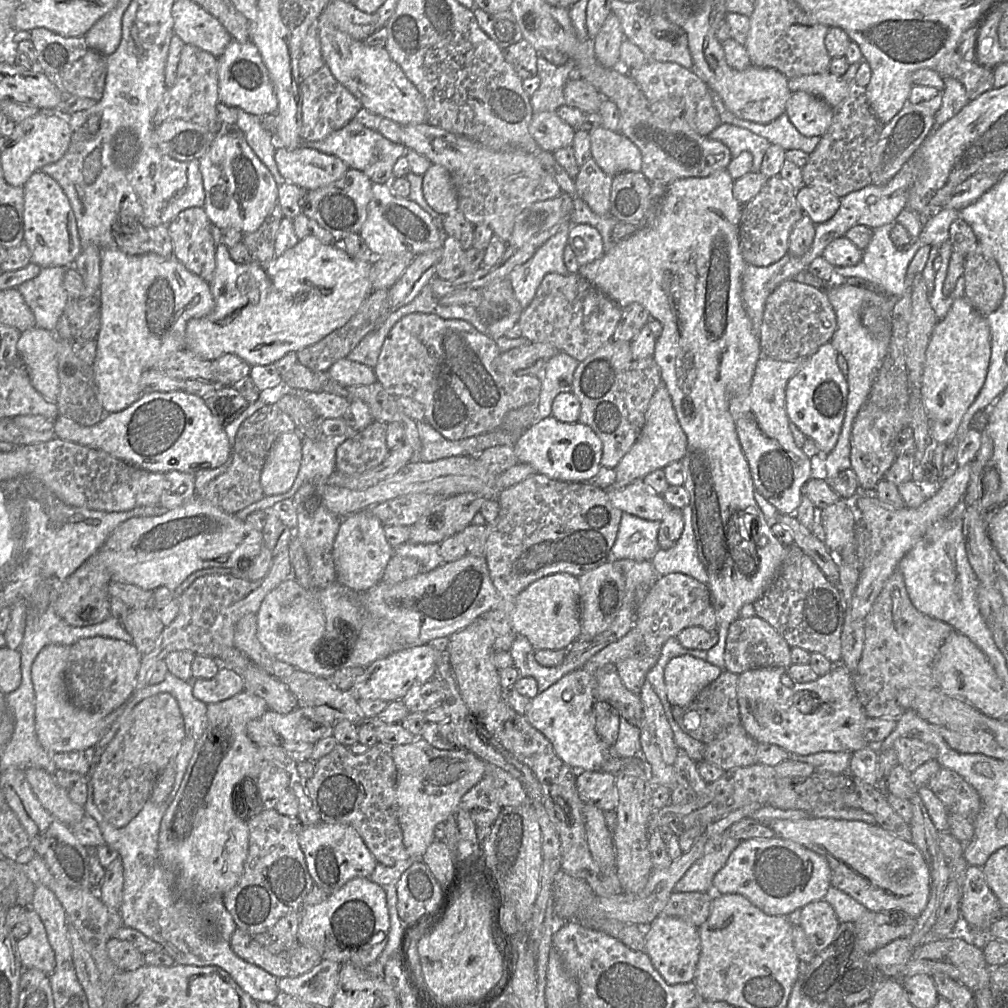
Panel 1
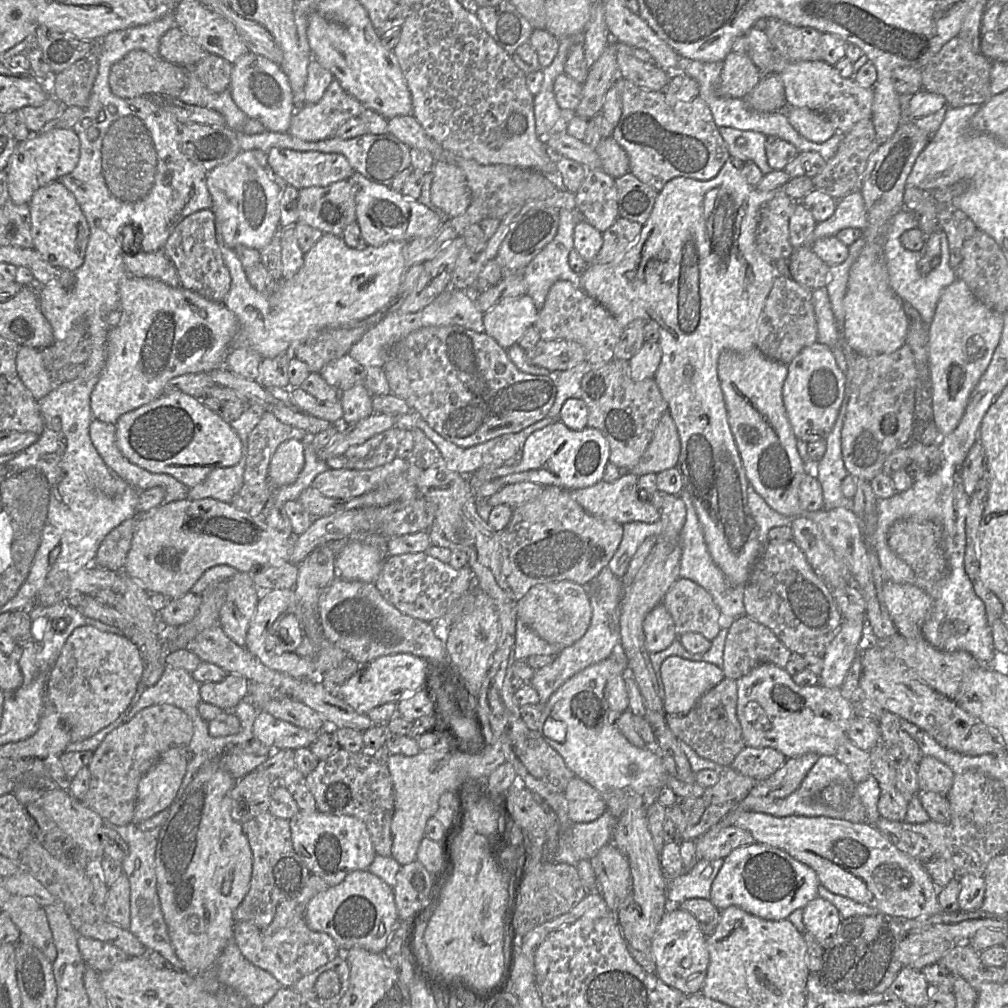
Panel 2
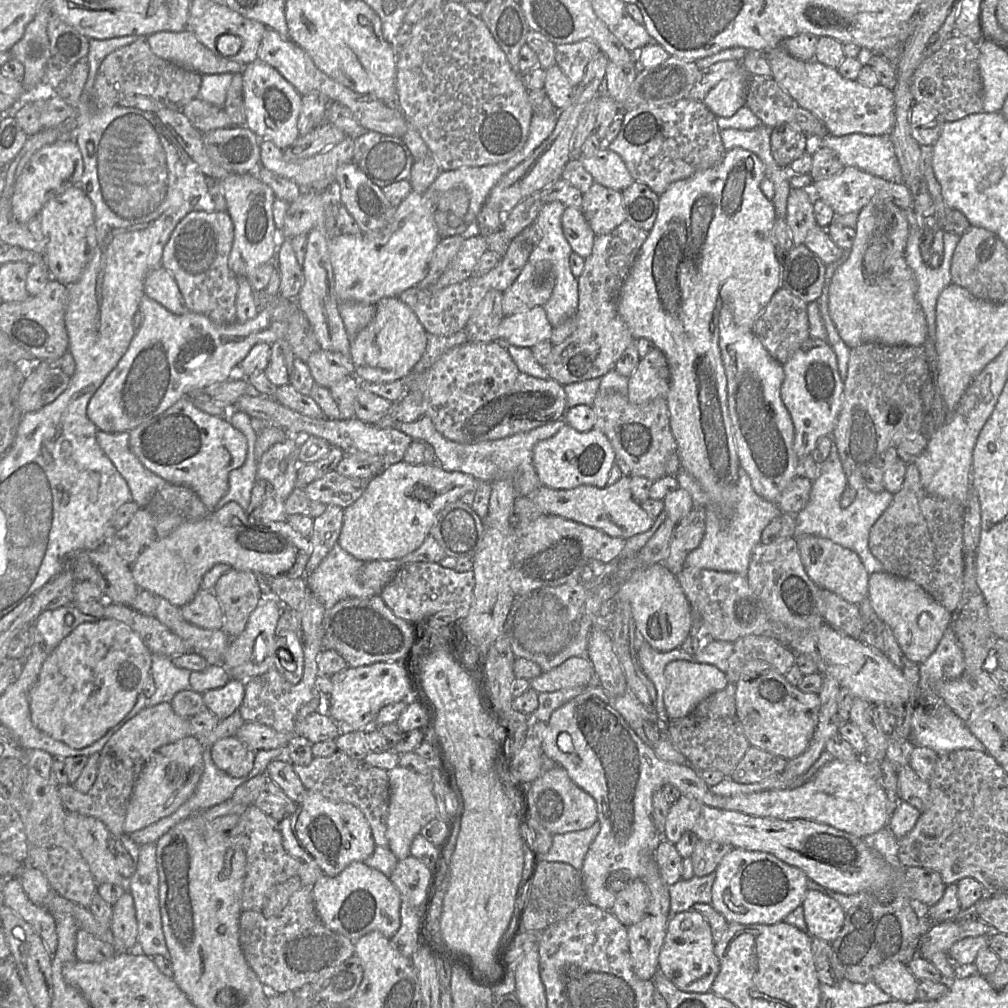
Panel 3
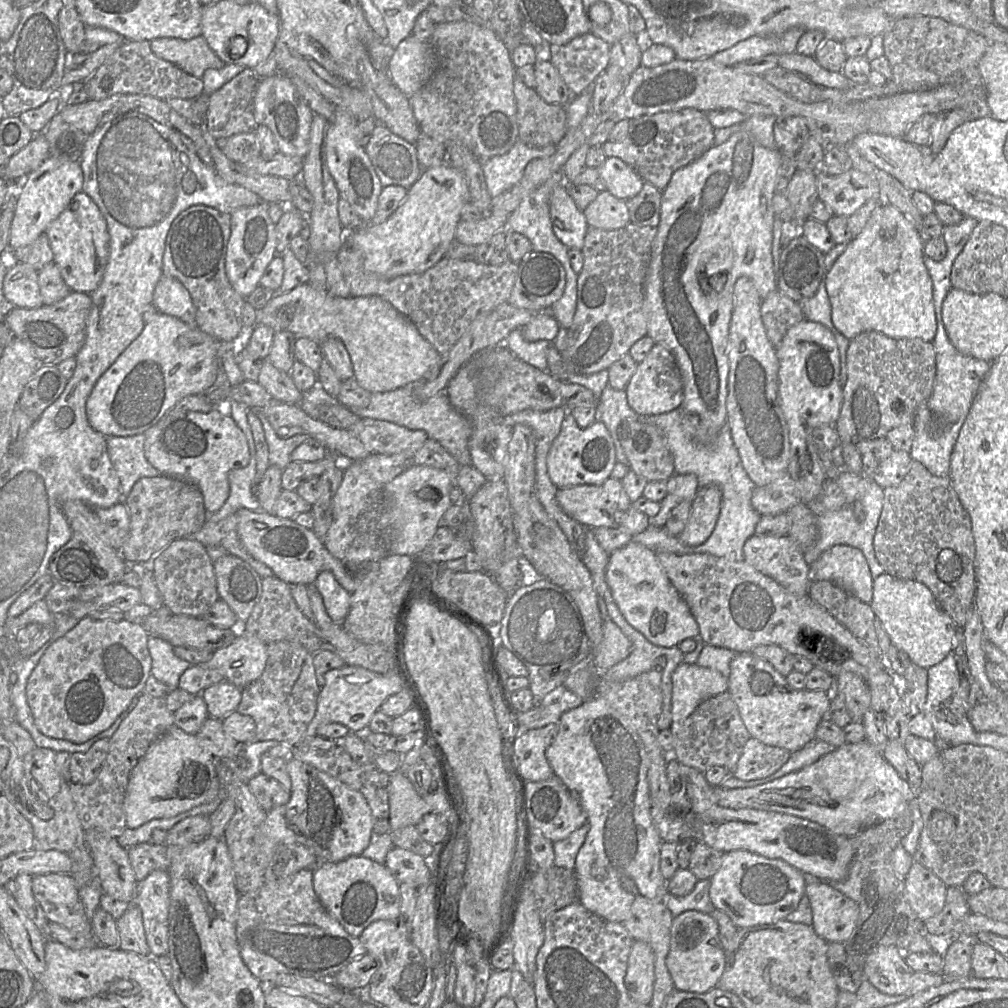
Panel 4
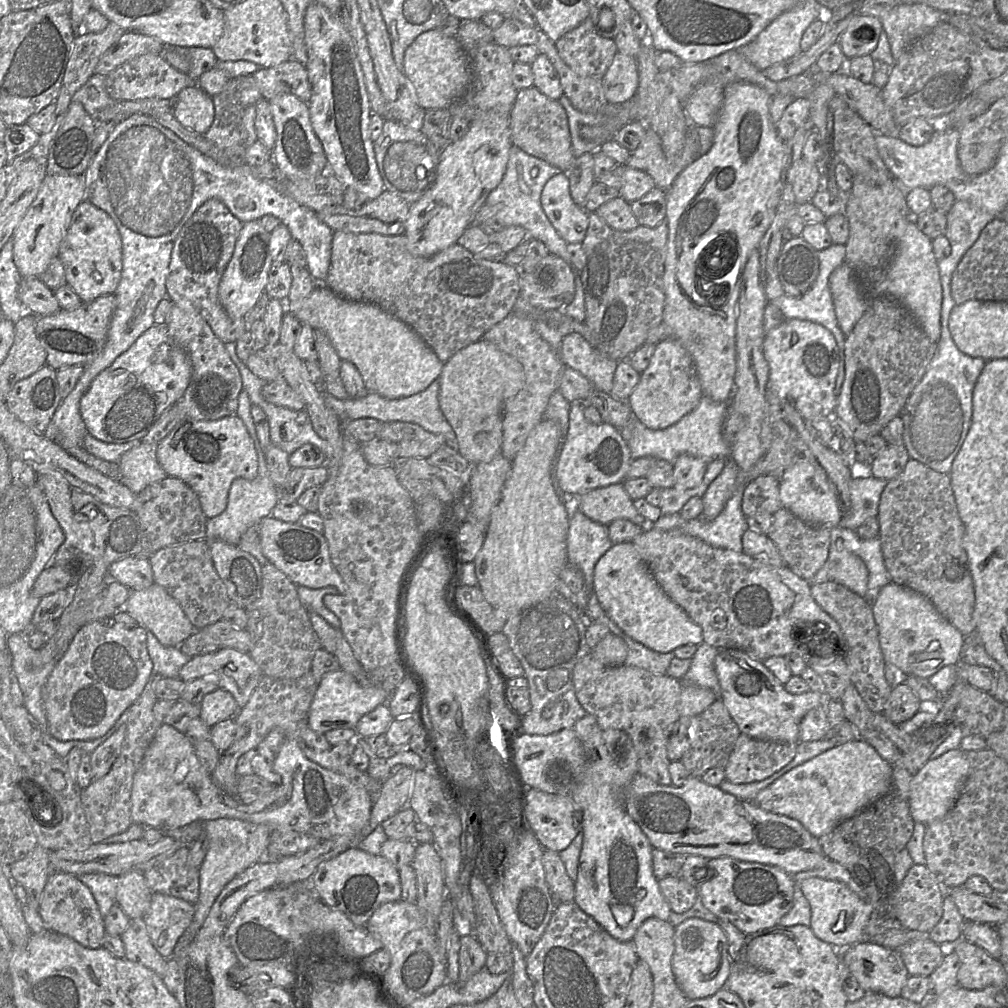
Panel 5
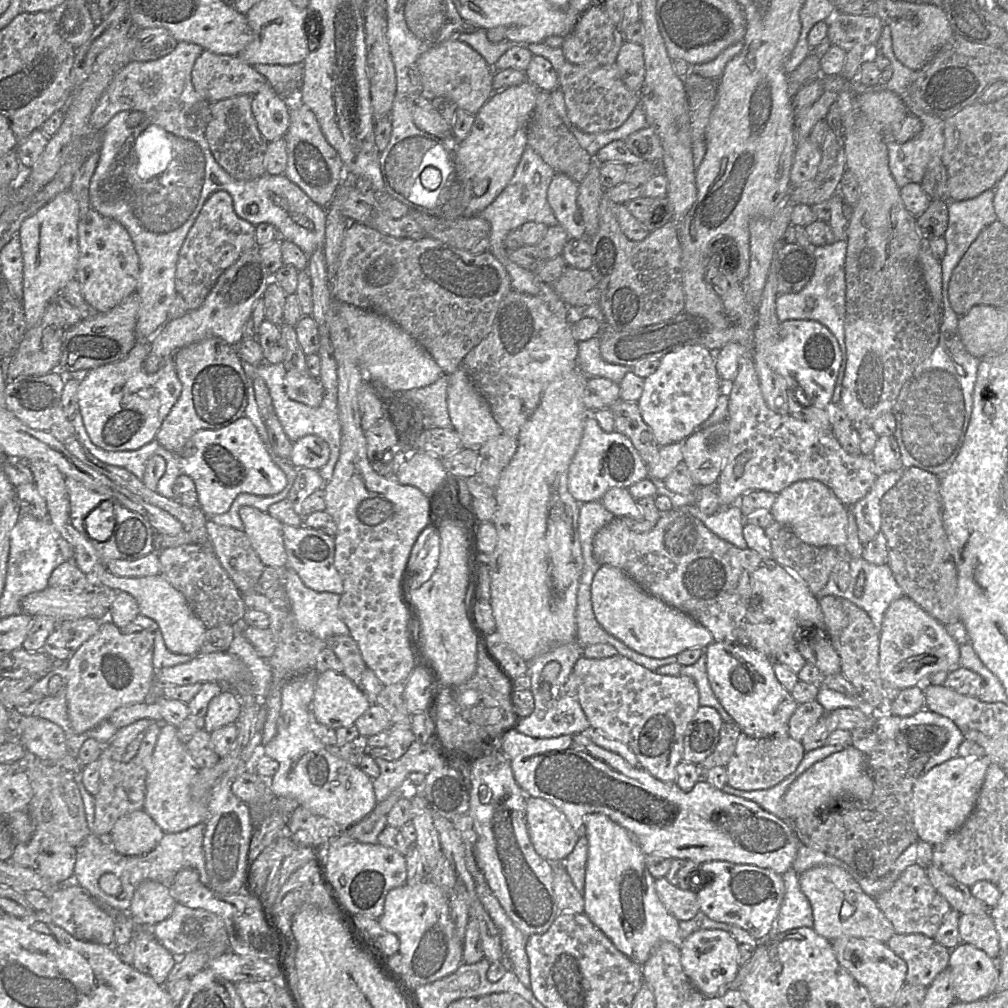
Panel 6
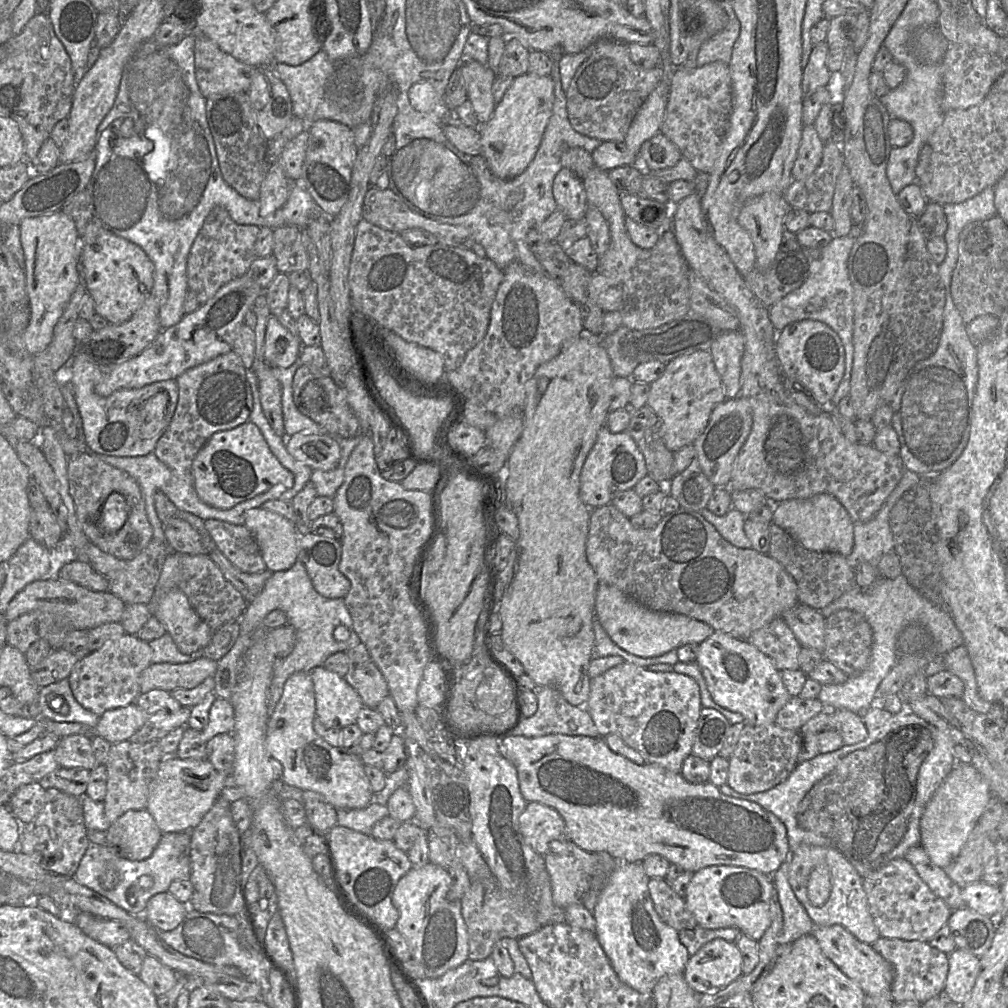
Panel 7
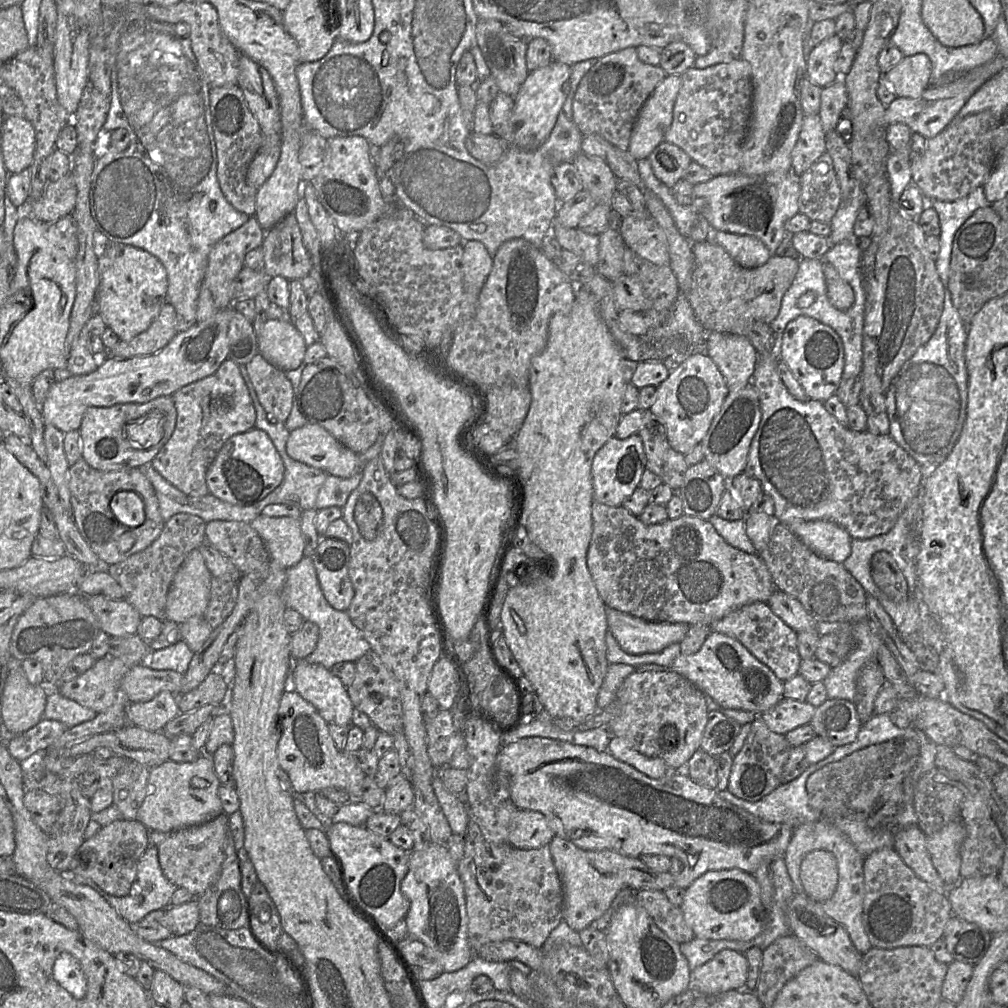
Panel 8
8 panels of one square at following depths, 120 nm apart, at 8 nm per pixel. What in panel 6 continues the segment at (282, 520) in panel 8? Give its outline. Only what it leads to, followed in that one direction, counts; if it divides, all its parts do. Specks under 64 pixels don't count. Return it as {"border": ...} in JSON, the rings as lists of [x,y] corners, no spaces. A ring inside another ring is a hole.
{"border":[[[249,506],[241,507],[239,516],[244,532],[264,566],[286,567],[283,524],[268,512]]]}

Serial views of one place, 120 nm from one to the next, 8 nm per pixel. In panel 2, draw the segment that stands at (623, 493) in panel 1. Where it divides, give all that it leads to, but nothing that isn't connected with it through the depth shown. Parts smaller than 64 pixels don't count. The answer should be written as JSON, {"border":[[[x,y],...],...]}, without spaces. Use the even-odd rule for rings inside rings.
{"border":[[[631,472],[623,473],[612,482],[598,483],[580,489],[569,490],[571,497],[588,513],[605,520],[612,520],[619,524],[640,521],[654,523],[660,519],[660,511],[650,502],[639,498],[637,480],[639,476]]]}

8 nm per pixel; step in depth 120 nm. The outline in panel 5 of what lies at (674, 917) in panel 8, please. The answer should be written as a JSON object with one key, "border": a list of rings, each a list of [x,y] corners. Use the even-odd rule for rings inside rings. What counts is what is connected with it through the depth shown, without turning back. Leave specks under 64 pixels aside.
{"border":[[[667,876],[659,880],[659,886],[672,911],[677,914],[690,910],[698,898],[698,887],[683,878]]]}

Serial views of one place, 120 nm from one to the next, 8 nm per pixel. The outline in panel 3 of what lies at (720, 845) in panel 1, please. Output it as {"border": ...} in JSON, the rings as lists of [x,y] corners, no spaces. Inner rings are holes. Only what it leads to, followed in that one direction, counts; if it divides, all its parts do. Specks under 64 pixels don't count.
{"border":[[[715,872],[703,877],[694,875],[689,880],[680,879],[668,886],[671,915],[690,910],[696,903],[711,904],[714,881]]]}

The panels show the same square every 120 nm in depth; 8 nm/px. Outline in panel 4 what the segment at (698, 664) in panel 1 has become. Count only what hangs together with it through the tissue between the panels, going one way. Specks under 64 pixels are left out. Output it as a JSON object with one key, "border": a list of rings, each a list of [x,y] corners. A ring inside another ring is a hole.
{"border":[[[680,663],[672,673],[672,722],[683,721],[704,700],[727,691],[728,679],[720,672]]]}

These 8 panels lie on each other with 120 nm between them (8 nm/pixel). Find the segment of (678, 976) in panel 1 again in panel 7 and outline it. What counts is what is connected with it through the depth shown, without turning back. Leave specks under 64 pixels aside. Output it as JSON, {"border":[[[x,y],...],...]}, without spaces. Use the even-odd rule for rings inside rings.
{"border":[[[716,938],[689,957],[683,974],[688,985],[701,994],[725,988],[742,970],[743,958],[736,943]]]}

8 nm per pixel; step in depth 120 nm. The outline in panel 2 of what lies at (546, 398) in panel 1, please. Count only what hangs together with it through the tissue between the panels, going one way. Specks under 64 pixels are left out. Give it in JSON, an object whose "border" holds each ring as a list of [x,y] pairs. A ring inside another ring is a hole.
{"border":[[[582,362],[575,367],[565,370],[550,372],[556,385],[555,401],[548,412],[548,418],[559,418],[564,402],[569,398],[581,398],[581,380],[592,368],[588,362]]]}

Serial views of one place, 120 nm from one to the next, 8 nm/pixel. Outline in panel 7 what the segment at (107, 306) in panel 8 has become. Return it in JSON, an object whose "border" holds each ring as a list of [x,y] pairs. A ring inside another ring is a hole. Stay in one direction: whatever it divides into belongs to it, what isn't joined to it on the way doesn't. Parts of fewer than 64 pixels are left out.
{"border":[[[91,220],[81,237],[80,280],[94,300],[96,313],[111,324],[122,324],[152,294],[154,265],[137,244],[106,231]]]}

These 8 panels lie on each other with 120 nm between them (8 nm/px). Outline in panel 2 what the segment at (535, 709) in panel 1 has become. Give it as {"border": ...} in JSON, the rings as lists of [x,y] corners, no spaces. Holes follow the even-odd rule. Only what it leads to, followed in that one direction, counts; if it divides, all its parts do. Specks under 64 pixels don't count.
{"border":[[[662,603],[646,615],[643,620],[643,633],[648,653],[660,652],[679,638],[673,619]],[[618,643],[613,647],[613,650],[609,657],[581,670],[580,672],[572,676],[570,679],[568,679],[556,692],[554,692],[549,698],[549,700],[542,706],[542,715],[538,723],[538,732],[542,735],[544,740],[562,756],[565,764],[574,773],[575,776],[589,783],[601,794],[601,796],[605,800],[607,811],[609,811],[613,815],[613,817],[616,818],[617,820],[622,816],[622,814],[624,813],[624,811],[626,810],[630,803],[630,799],[633,798],[634,796],[642,796],[647,808],[653,802],[657,801],[660,789],[666,786],[666,783],[669,777],[671,776],[667,769],[665,768],[663,760],[656,749],[649,749],[648,747],[638,748],[632,745],[626,739],[626,737],[619,731],[616,725],[615,715],[609,709],[609,706],[604,696],[604,688],[606,686],[606,683],[612,676],[621,675],[627,669],[627,667],[628,667],[627,656],[621,644]]]}

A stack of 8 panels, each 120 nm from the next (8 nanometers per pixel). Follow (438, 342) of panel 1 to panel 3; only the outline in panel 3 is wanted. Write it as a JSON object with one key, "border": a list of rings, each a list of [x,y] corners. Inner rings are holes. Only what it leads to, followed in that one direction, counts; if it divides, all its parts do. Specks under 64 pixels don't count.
{"border":[[[466,342],[443,353],[437,361],[409,386],[409,391],[420,389],[426,401],[426,413],[436,430],[445,438],[472,444],[496,440],[529,431],[557,419],[567,410],[564,387],[553,379],[541,379],[521,372],[507,350],[494,342]]]}

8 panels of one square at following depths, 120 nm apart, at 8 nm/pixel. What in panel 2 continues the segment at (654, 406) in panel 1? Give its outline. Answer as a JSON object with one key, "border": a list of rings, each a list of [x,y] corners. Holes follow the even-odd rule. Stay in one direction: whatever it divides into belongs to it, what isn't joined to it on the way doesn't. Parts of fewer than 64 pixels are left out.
{"border":[[[667,410],[662,415],[647,449],[630,472],[642,476],[677,467],[680,452],[681,443],[677,427]]]}

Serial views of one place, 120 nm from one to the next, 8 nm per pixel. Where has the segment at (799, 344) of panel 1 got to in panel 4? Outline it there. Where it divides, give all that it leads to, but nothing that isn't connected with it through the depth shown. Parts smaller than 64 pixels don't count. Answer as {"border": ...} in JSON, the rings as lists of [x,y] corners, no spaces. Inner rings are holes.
{"border":[[[776,290],[761,304],[761,318],[767,338],[777,348],[788,330],[804,320],[800,304]]]}

